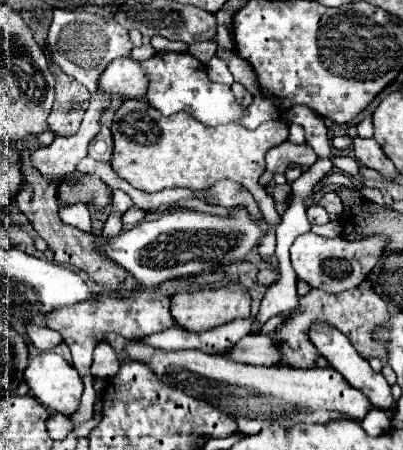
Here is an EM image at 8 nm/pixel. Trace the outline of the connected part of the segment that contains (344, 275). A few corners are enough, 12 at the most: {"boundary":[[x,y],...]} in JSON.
{"boundary":[[299,235],[291,263],[327,293],[357,287],[387,239]]}

